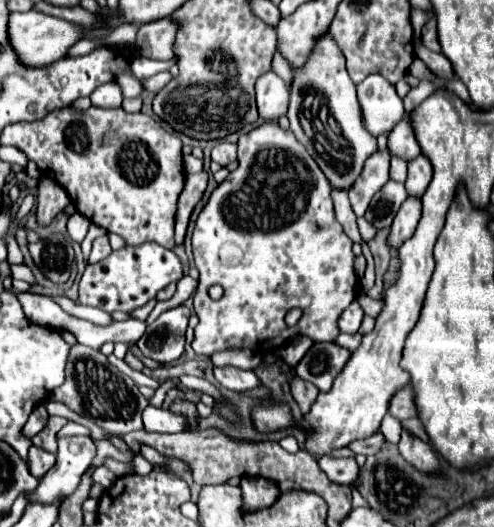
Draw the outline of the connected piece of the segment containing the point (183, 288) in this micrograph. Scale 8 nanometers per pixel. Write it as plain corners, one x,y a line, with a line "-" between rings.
185,275
181,280
179,280
179,282
177,282
176,292
172,298
166,301
157,302
155,308
146,319
146,324
149,325
151,322
154,322
164,311
184,303
194,293
197,286
197,280
192,279
189,275

